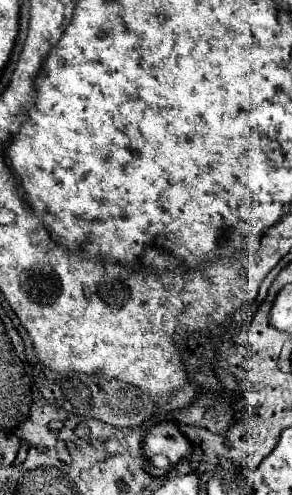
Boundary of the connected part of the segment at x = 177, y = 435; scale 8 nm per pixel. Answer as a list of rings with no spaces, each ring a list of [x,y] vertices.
[[[158,423],[146,433],[146,437],[142,441],[142,449],[144,449],[146,473],[160,477],[160,475],[164,475],[162,469],[156,469],[154,465],[150,465],[148,459],[154,455],[166,455],[170,465],[174,465],[190,451],[190,441],[178,431],[178,427],[174,423]]]

